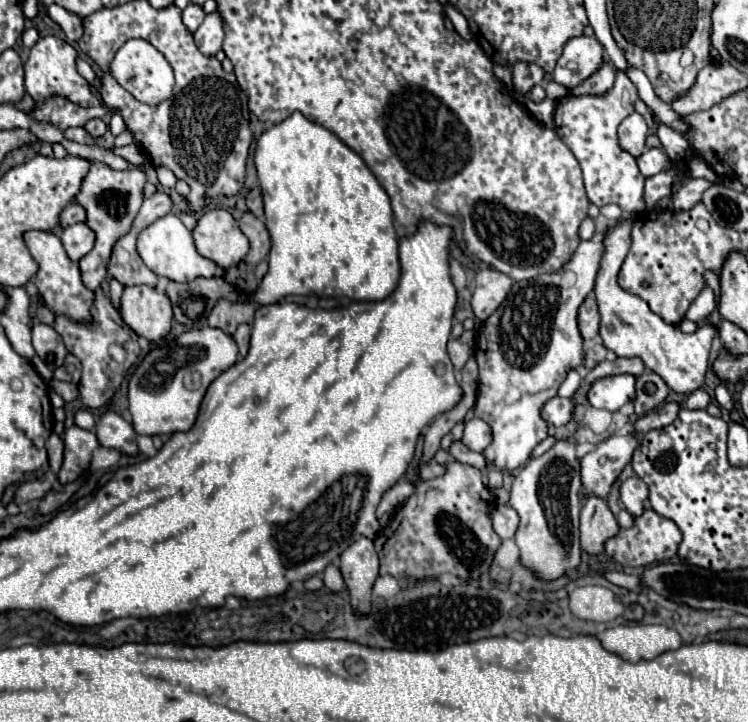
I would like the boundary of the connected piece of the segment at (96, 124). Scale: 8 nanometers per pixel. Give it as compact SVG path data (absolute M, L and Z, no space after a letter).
M92 118L92 120L88 120L84 128L86 128L94 138L96 138L96 136L102 136L102 134L108 130L108 126L106 126L100 118Z

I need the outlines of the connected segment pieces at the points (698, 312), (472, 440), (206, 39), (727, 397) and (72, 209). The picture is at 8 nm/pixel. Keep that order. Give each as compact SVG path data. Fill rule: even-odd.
M704 288L702 294L692 302L686 318L698 324L698 322L706 320L714 308L716 308L716 300L714 300L714 294L712 294L712 288Z
M474 418L474 420L466 422L462 442L474 452L482 452L492 442L492 430L484 420Z
M218 10L212 14L206 14L200 28L194 32L194 40L196 40L198 50L208 56L214 56L222 48L224 22L222 22L222 16Z
M718 384L718 386L716 386L716 400L718 400L718 404L720 404L722 408L732 410L732 394L730 394L730 390L726 388L726 384Z
M68 204L68 206L60 212L60 228L66 228L66 226L78 224L78 222L84 222L84 210L80 210L80 206Z

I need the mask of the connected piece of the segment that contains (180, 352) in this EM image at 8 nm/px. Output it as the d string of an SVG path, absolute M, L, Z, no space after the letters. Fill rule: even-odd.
M198 328L180 334L174 342L150 350L128 380L128 402L132 426L136 434L174 434L190 430L196 422L200 402L206 388L216 376L228 370L238 360L234 338L220 328ZM196 376L196 388L188 388L186 380Z

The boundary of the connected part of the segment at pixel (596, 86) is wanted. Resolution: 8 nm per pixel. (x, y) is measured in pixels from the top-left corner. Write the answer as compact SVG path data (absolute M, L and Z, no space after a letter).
M604 62L592 76L588 76L582 84L578 84L576 88L572 88L572 94L604 94L614 86L614 68L612 64Z

